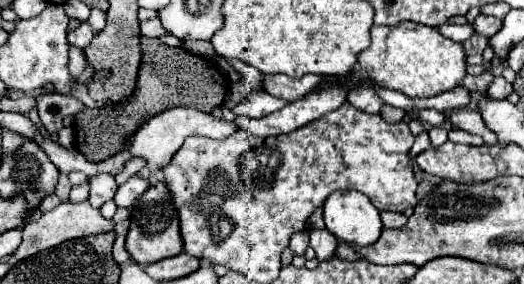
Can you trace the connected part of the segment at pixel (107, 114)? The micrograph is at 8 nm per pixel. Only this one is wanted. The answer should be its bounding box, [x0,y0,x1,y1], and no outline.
[75,37,229,163]

